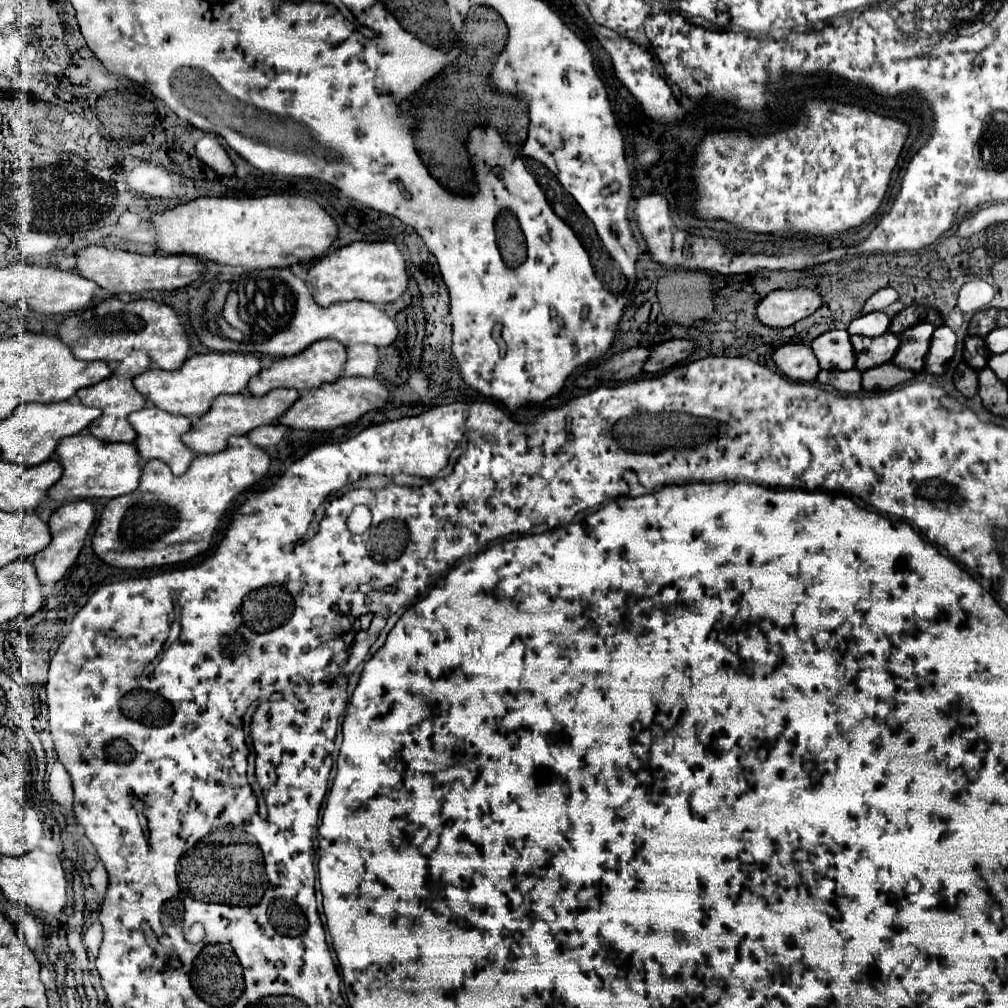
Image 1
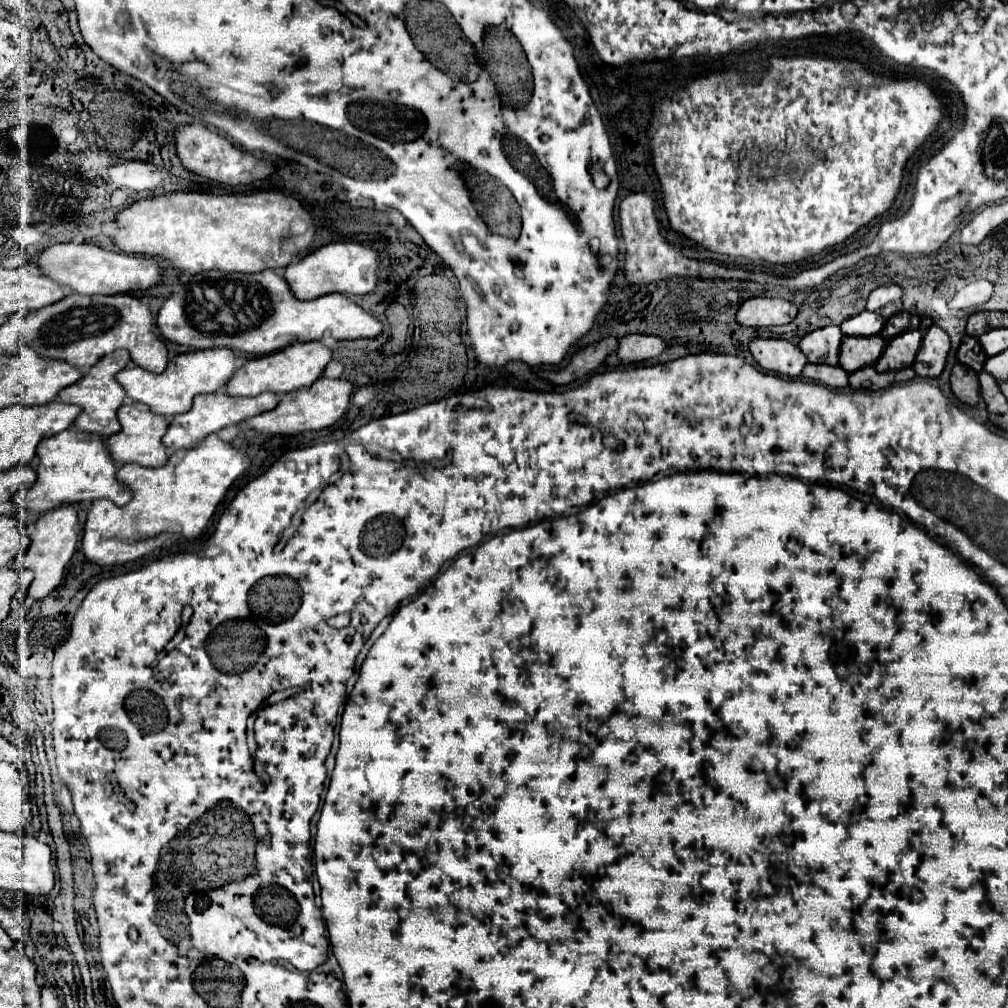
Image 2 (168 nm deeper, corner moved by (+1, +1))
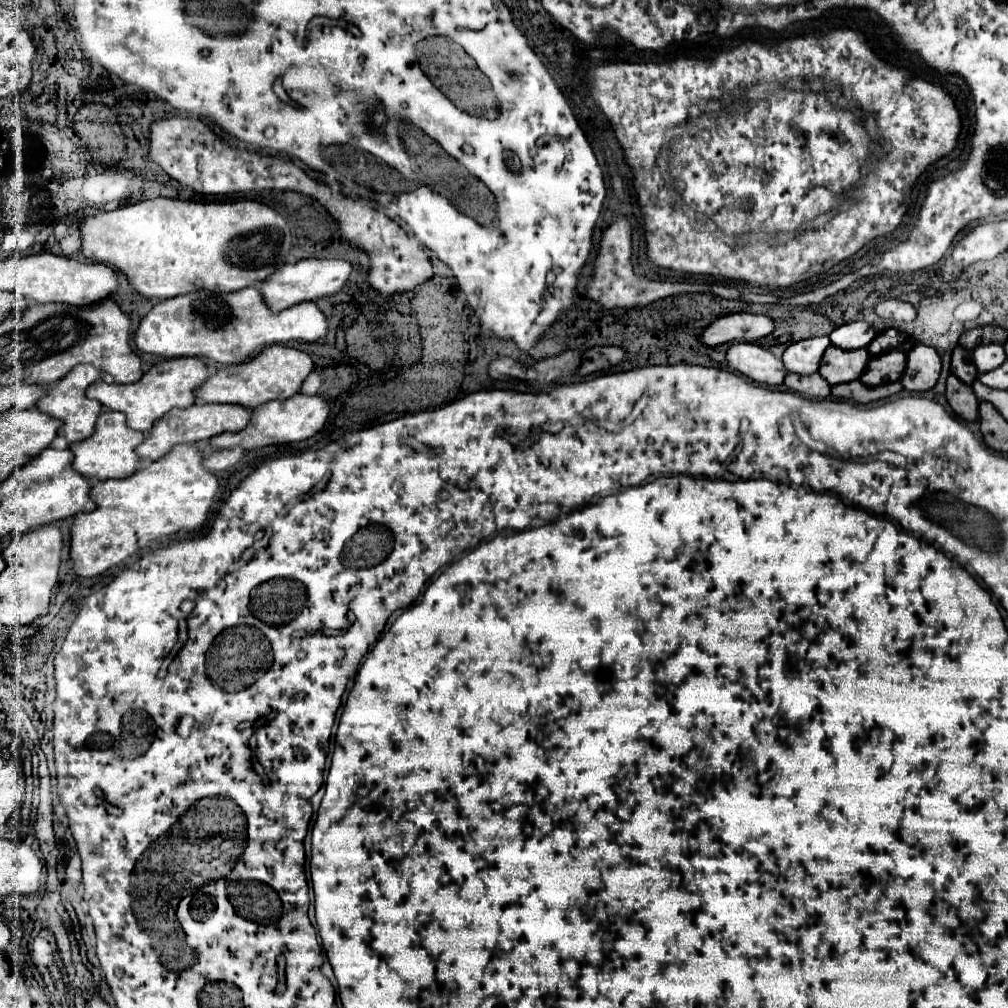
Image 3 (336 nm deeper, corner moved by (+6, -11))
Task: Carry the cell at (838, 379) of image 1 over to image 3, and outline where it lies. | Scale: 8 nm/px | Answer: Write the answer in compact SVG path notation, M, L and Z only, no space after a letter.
M786 373L784 385L796 393L808 395L808 397L828 397L830 395L830 385L826 383L826 379L822 379L822 375L814 373L814 375L798 375L798 373Z

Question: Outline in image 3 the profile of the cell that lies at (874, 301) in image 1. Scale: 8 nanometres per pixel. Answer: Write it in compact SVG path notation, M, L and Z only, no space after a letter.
M888 299L876 305L876 315L882 319L892 319L900 323L912 323L916 319L916 309L900 299Z

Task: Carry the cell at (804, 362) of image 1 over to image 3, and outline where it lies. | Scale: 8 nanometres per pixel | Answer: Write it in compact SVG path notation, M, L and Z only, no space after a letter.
M734 343L726 351L726 359L730 367L756 383L780 385L784 381L784 375L788 373L780 359L752 343Z

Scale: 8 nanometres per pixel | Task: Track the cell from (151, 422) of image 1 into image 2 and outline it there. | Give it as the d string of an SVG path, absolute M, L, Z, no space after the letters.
M133 403L133 405L123 405L117 413L119 423L121 423L121 431L117 435L111 435L105 439L109 453L113 455L113 459L117 463L139 463L145 467L159 467L163 463L167 463L169 453L163 447L163 435L169 427L169 419L163 415L155 415L151 413L151 409L143 403Z

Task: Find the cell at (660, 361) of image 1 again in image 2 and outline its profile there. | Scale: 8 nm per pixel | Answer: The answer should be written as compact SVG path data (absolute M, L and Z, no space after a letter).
M627 335L619 341L617 357L625 363L639 363L651 357L661 355L667 349L667 343L651 335Z

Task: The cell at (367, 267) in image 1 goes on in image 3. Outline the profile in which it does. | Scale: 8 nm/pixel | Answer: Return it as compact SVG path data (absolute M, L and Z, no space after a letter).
M302 259L298 263L284 263L282 267L278 267L278 271L274 271L274 275L268 275L262 281L260 291L262 291L264 303L276 315L278 311L292 307L294 303L316 301L316 299L338 293L344 287L344 283L348 281L350 273L352 273L352 265L344 259Z

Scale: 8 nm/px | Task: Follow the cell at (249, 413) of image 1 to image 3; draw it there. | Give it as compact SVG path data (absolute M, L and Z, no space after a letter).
M194 403L186 409L172 409L166 417L158 419L150 429L148 437L136 447L138 457L148 457L152 461L164 457L178 443L194 443L202 439L210 439L224 431L240 431L248 425L250 413L240 405L220 405L220 403Z

